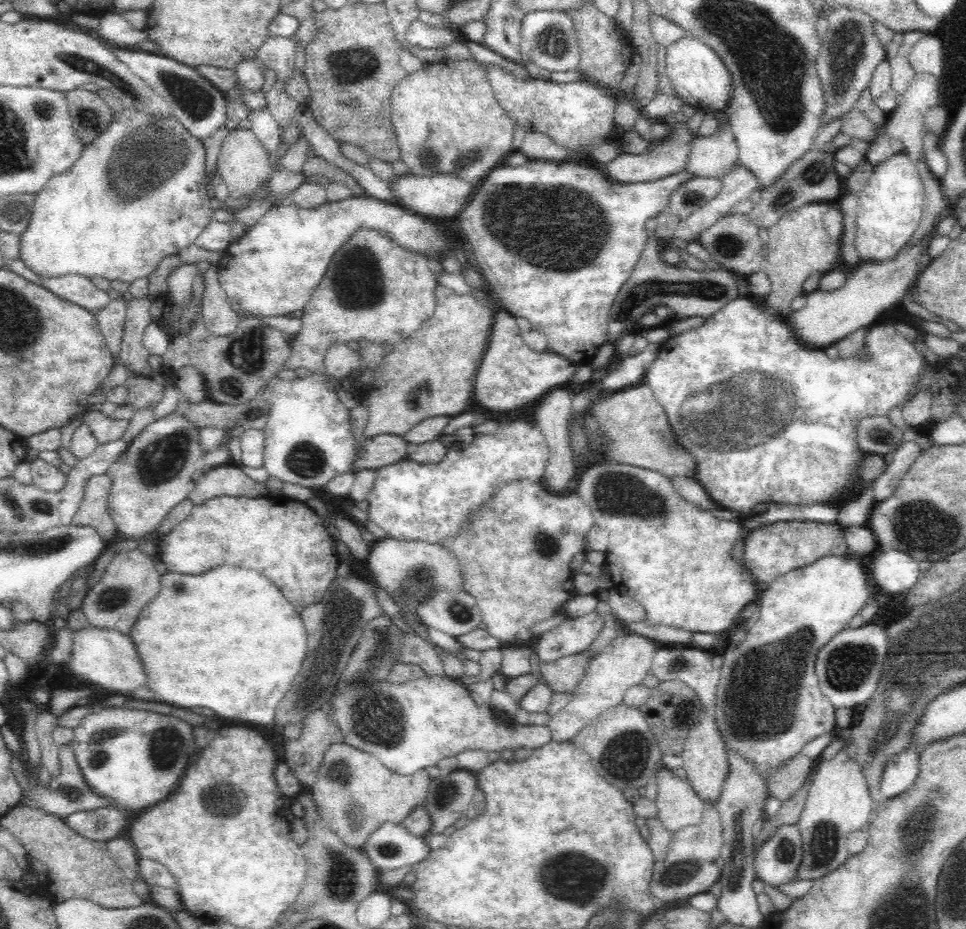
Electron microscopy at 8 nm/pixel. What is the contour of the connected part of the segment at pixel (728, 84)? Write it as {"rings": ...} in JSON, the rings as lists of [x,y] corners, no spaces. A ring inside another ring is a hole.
{"rings":[[[684,36],[666,47],[667,76],[676,95],[686,104],[706,113],[724,111],[732,100],[734,87],[729,70],[714,49],[691,36]]]}

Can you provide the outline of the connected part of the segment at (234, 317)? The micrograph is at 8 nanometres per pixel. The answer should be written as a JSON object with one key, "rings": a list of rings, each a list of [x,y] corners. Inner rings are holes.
{"rings":[[[210,265],[203,274],[205,289],[202,296],[202,317],[206,329],[218,336],[230,336],[242,316],[232,309],[232,299],[220,287],[218,266]]]}

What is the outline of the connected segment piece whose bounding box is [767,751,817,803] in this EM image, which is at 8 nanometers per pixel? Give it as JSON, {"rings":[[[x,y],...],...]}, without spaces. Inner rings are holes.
{"rings":[[[800,751],[798,755],[788,759],[779,769],[774,769],[769,774],[768,794],[778,797],[782,803],[793,797],[805,780],[812,778],[816,763]]]}

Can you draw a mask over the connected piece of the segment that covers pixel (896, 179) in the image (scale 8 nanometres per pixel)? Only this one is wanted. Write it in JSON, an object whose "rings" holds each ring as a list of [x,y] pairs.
{"rings":[[[905,152],[873,166],[866,186],[859,192],[855,248],[860,261],[893,259],[910,240],[922,218],[924,187],[916,166]]]}

